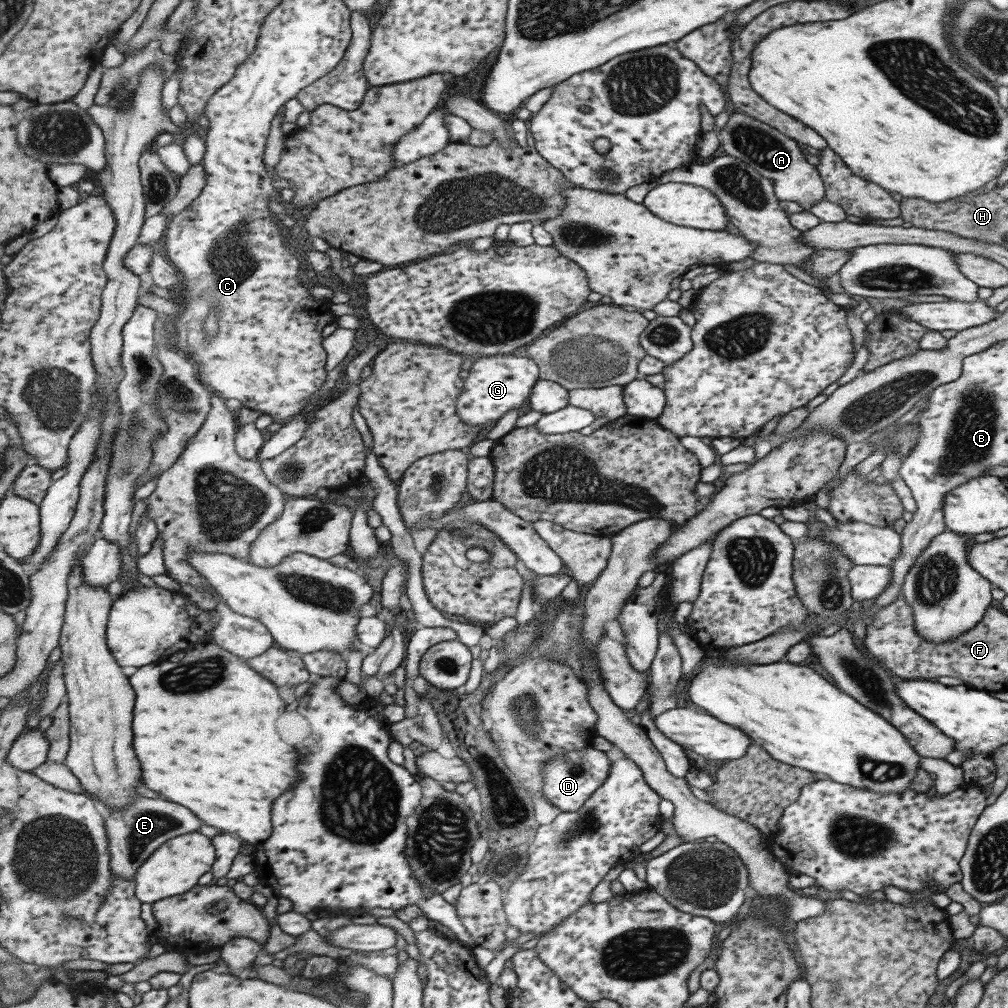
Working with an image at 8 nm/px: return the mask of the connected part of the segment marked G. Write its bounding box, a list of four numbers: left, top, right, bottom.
[459,353,538,429]

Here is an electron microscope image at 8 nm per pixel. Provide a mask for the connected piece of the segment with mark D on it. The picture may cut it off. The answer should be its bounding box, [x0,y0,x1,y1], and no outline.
[540,746,610,812]

